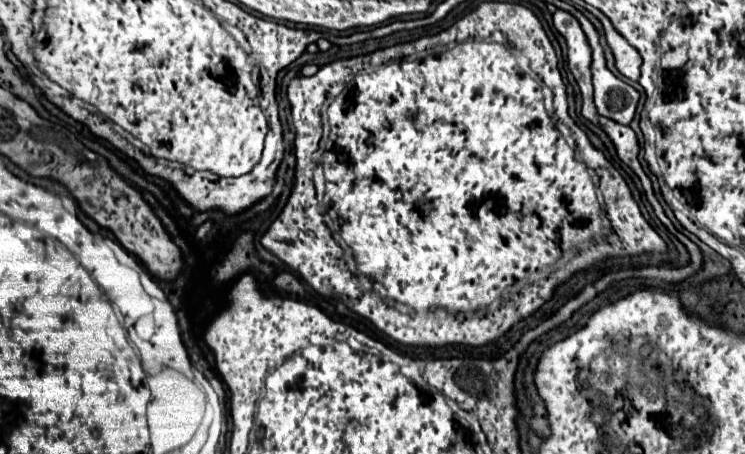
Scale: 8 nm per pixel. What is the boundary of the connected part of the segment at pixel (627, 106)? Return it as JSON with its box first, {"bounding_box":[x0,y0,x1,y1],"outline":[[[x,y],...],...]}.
{"bounding_box":[576,13,640,125],"outline":[[[578,13],[576,19],[584,29],[588,45],[592,49],[592,85],[596,111],[620,125],[628,125],[636,113],[640,93],[606,69],[604,53],[598,43],[598,33],[594,25],[582,13]]]}

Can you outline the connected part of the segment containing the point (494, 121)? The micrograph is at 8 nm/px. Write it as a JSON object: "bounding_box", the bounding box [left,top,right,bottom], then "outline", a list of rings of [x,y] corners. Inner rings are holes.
{"bounding_box":[260,1,666,347],"outline":[[[489,1],[489,2],[483,2],[483,3],[481,3],[481,4],[480,4],[480,7],[478,7],[478,9],[474,9],[474,10],[473,10],[473,11],[471,11],[471,12],[469,12],[469,13],[468,13],[468,14],[467,14],[467,15],[466,15],[466,16],[465,16],[465,17],[464,17],[464,18],[461,18],[461,19],[460,19],[460,20],[457,20],[457,21],[456,21],[456,23],[455,23],[455,24],[454,24],[454,28],[455,28],[455,29],[450,29],[450,31],[448,31],[448,33],[442,33],[442,35],[438,35],[438,37],[422,37],[422,38],[420,38],[420,39],[418,39],[418,40],[416,40],[416,41],[414,41],[414,42],[413,42],[413,43],[406,43],[406,45],[405,45],[405,44],[399,44],[399,45],[396,45],[396,46],[394,46],[394,47],[390,47],[390,48],[389,48],[389,49],[383,49],[383,50],[378,50],[378,51],[376,51],[376,53],[372,53],[372,55],[370,55],[370,57],[369,57],[369,56],[368,56],[368,55],[365,55],[365,56],[361,56],[361,57],[359,57],[359,58],[357,58],[357,59],[346,59],[346,60],[343,60],[343,61],[334,61],[334,62],[332,62],[332,63],[329,63],[329,64],[327,64],[327,65],[324,65],[324,66],[322,66],[322,67],[320,67],[320,68],[319,68],[319,70],[318,70],[318,72],[317,72],[317,73],[316,73],[316,74],[315,74],[315,75],[314,75],[314,76],[311,76],[311,77],[304,77],[304,76],[301,76],[301,77],[295,77],[295,78],[293,78],[293,79],[292,79],[292,80],[291,80],[291,82],[290,82],[290,84],[289,84],[289,85],[288,85],[288,87],[287,87],[287,97],[288,97],[288,99],[290,99],[290,105],[292,105],[292,117],[294,117],[294,125],[296,125],[296,129],[298,129],[298,133],[300,133],[300,137],[298,137],[298,143],[296,143],[296,155],[298,155],[298,167],[296,167],[296,183],[298,183],[298,185],[296,185],[296,187],[294,187],[294,191],[292,191],[292,195],[290,195],[290,201],[288,201],[288,205],[286,205],[286,207],[284,207],[284,211],[282,211],[282,213],[280,213],[280,217],[278,217],[278,219],[276,219],[276,221],[274,221],[274,223],[272,223],[272,225],[270,225],[270,229],[268,229],[268,231],[266,231],[266,233],[264,233],[264,235],[262,235],[262,237],[261,237],[261,239],[260,239],[260,240],[261,240],[261,243],[262,243],[262,245],[263,245],[263,246],[264,246],[264,247],[265,247],[265,248],[267,248],[267,249],[268,249],[268,250],[269,250],[269,251],[270,251],[270,252],[271,252],[271,253],[274,253],[274,255],[278,255],[278,257],[280,257],[280,259],[282,259],[282,261],[284,261],[284,263],[286,263],[286,265],[290,265],[290,267],[292,267],[292,269],[296,269],[296,271],[298,271],[298,273],[300,273],[300,275],[302,275],[302,279],[304,279],[304,281],[306,281],[306,283],[308,283],[308,285],[310,285],[310,287],[312,287],[312,289],[314,289],[314,291],[318,291],[318,293],[324,293],[324,295],[326,295],[326,297],[340,297],[340,299],[342,299],[342,301],[344,301],[344,303],[346,303],[346,299],[348,299],[348,295],[350,295],[350,301],[352,301],[352,309],[354,309],[354,311],[356,311],[356,313],[360,313],[360,315],[364,315],[364,317],[366,317],[366,319],[370,319],[370,321],[372,321],[372,323],[374,323],[374,325],[376,325],[376,327],[378,327],[378,329],[380,329],[380,331],[384,331],[384,333],[386,333],[386,335],[390,335],[390,337],[392,337],[392,339],[396,339],[396,341],[400,341],[400,343],[404,343],[404,345],[450,345],[450,343],[462,343],[462,345],[474,345],[474,347],[478,347],[478,345],[484,345],[484,343],[490,343],[490,341],[494,341],[494,339],[498,339],[498,337],[500,337],[500,335],[504,335],[504,333],[506,333],[506,331],[508,331],[508,329],[510,329],[510,327],[512,327],[512,323],[516,323],[516,321],[520,321],[520,319],[524,319],[524,317],[526,317],[526,315],[530,315],[530,313],[532,313],[532,311],[534,311],[534,309],[538,309],[538,307],[540,307],[540,305],[542,305],[542,303],[544,303],[544,301],[548,301],[548,299],[550,299],[550,295],[552,295],[552,291],[554,291],[554,287],[556,287],[556,283],[562,283],[562,281],[564,281],[564,279],[568,279],[568,277],[572,277],[572,276],[573,276],[573,275],[574,275],[574,274],[576,274],[576,273],[578,273],[578,272],[582,272],[582,271],[584,271],[584,270],[586,270],[586,269],[587,269],[587,268],[589,268],[589,267],[590,267],[590,266],[592,266],[592,265],[594,265],[594,264],[596,264],[596,263],[598,263],[598,262],[599,262],[599,261],[601,261],[601,260],[604,260],[604,259],[607,259],[607,258],[612,258],[612,257],[625,257],[625,256],[637,256],[637,255],[640,255],[640,254],[643,254],[643,253],[646,253],[646,251],[666,251],[666,243],[664,243],[664,241],[662,241],[662,239],[660,239],[660,235],[658,235],[658,233],[656,233],[656,231],[654,231],[654,229],[652,229],[652,227],[650,227],[650,225],[648,225],[648,223],[646,223],[646,219],[644,219],[644,217],[642,217],[642,213],[640,213],[640,209],[638,209],[638,205],[636,205],[636,201],[634,201],[634,199],[632,199],[632,193],[630,193],[630,189],[628,189],[628,185],[626,185],[626,181],[624,181],[624,179],[622,179],[622,175],[620,175],[620,173],[618,173],[618,171],[616,171],[616,169],[614,169],[614,167],[612,167],[612,165],[610,165],[610,163],[608,163],[608,159],[606,159],[606,157],[604,157],[604,155],[602,155],[602,153],[600,153],[600,151],[596,151],[596,149],[594,149],[594,147],[592,147],[592,143],[590,143],[590,141],[588,141],[588,137],[586,137],[586,133],[584,133],[584,131],[582,131],[582,129],[578,129],[578,127],[576,127],[576,123],[574,123],[574,121],[572,121],[572,119],[570,119],[570,115],[568,115],[568,105],[566,105],[566,87],[564,87],[564,83],[562,83],[562,77],[560,77],[560,71],[558,71],[558,59],[556,59],[556,53],[554,53],[554,47],[552,47],[552,43],[550,43],[550,41],[548,41],[548,37],[546,37],[546,33],[544,33],[544,29],[542,29],[542,25],[540,25],[540,21],[538,21],[538,19],[536,19],[536,15],[534,15],[534,13],[532,13],[532,11],[530,11],[530,9],[526,9],[526,7],[522,7],[522,5],[521,5],[521,4],[519,4],[519,3],[508,3],[508,2],[497,2],[497,1]],[[494,29],[500,29],[500,31],[502,31],[502,33],[504,33],[504,35],[506,35],[506,39],[508,39],[508,43],[510,43],[510,45],[512,45],[512,47],[516,47],[516,49],[518,49],[518,51],[520,51],[520,53],[522,53],[522,55],[526,55],[526,57],[528,57],[528,59],[530,59],[530,67],[532,67],[532,71],[534,71],[534,73],[536,73],[536,75],[538,75],[538,77],[540,77],[540,79],[542,79],[542,80],[541,80],[541,86],[540,86],[540,85],[538,85],[538,81],[534,81],[534,79],[532,79],[532,77],[530,77],[530,75],[526,75],[526,73],[524,73],[524,71],[522,71],[522,69],[520,69],[520,67],[518,67],[518,65],[516,65],[516,59],[514,59],[514,55],[512,55],[512,51],[508,51],[508,47],[504,47],[504,45],[498,45],[498,43],[488,43],[488,41],[466,41],[466,39],[488,39],[488,35],[490,35],[490,33],[494,33]],[[458,40],[460,40],[460,41],[464,41],[464,43],[460,43],[460,45],[456,45],[456,47],[454,47],[454,49],[450,49],[450,51],[444,51],[444,53],[430,53],[430,51],[426,51],[426,49],[432,49],[432,51],[442,51],[442,49],[448,49],[448,47],[452,47],[452,45],[454,45],[454,41],[458,41]],[[349,73],[352,73],[352,75],[354,75],[354,77],[352,77],[352,81],[354,81],[354,89],[352,89],[352,93],[350,93],[350,97],[346,97],[346,95],[340,95],[340,97],[336,97],[336,101],[334,101],[334,105],[332,105],[332,107],[330,107],[330,109],[328,109],[328,117],[330,117],[330,127],[332,127],[332,131],[330,131],[330,137],[328,137],[328,143],[330,143],[330,147],[328,147],[328,151],[326,151],[326,153],[324,153],[324,155],[322,155],[322,159],[320,159],[320,163],[322,163],[322,169],[324,169],[324,177],[326,177],[326,195],[324,195],[324,205],[326,205],[326,209],[328,209],[328,215],[330,215],[330,217],[332,217],[332,221],[334,221],[334,225],[338,225],[338,231],[336,231],[336,229],[334,229],[334,225],[332,225],[332,227],[328,227],[328,223],[326,223],[326,221],[324,221],[324,220],[323,220],[323,218],[322,218],[322,215],[321,215],[321,214],[320,214],[320,213],[319,213],[319,211],[318,211],[318,199],[316,199],[316,191],[314,191],[314,183],[313,183],[313,175],[314,175],[314,167],[316,167],[316,160],[315,160],[315,152],[316,152],[316,151],[317,151],[317,150],[318,150],[318,148],[319,148],[319,143],[320,143],[320,140],[321,140],[321,137],[322,137],[322,133],[323,133],[323,129],[322,129],[322,119],[321,119],[321,115],[320,115],[320,114],[321,114],[321,109],[322,109],[322,103],[324,103],[324,99],[326,99],[326,95],[328,95],[328,93],[330,93],[330,87],[332,87],[332,85],[334,85],[334,83],[344,83],[344,81],[346,81],[346,77],[348,77],[348,74],[349,74]],[[543,81],[544,81],[544,83],[546,83],[546,85],[548,85],[548,87],[550,87],[550,89],[552,89],[552,95],[554,95],[554,110],[553,110],[553,114],[555,114],[555,113],[556,113],[556,115],[555,115],[555,116],[552,116],[552,117],[551,117],[551,116],[549,116],[549,115],[546,115],[546,111],[544,111],[544,103],[542,103],[542,86],[546,86],[546,85],[545,85],[545,84],[544,84],[544,83],[543,83]],[[358,271],[360,271],[360,273],[362,273],[362,275],[366,275],[366,277],[370,277],[370,279],[372,279],[372,281],[374,281],[374,291],[372,291],[372,283],[368,283],[368,285],[362,285],[362,281],[360,281],[360,273],[358,273]],[[386,299],[394,299],[394,301],[398,301],[398,303],[404,303],[404,305],[408,305],[408,307],[412,307],[412,309],[414,309],[414,311],[406,311],[406,313],[402,313],[402,311],[398,311],[398,309],[396,309],[396,307],[392,307],[392,305],[388,305],[388,301],[386,301]],[[496,299],[498,299],[498,301],[500,301],[500,299],[504,299],[504,301],[502,301],[502,307],[500,307],[500,309],[494,309],[494,311],[492,311],[492,313],[490,313],[490,311],[488,311],[488,307],[490,307],[490,305],[492,305],[492,303],[494,303],[494,301],[496,301]]]}

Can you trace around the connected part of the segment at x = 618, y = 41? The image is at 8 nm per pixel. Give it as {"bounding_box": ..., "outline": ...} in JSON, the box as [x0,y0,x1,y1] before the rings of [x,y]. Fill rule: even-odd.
{"bounding_box":[602,21,640,81],"outline":[[[610,21],[602,23],[602,27],[604,27],[604,33],[606,33],[606,43],[608,43],[608,47],[614,53],[616,69],[626,79],[638,81],[638,77],[640,77],[640,55],[636,53],[636,49],[632,49],[624,41],[624,37],[618,37],[618,33],[616,33],[616,29],[612,29],[612,23]]]}

